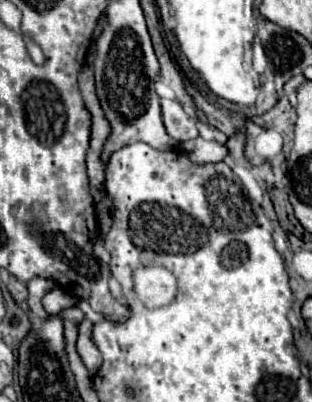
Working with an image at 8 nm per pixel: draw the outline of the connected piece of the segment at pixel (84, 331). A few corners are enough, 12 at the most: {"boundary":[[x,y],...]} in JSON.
{"boundary":[[93,324],[79,326],[77,350],[91,374],[101,366],[101,352],[91,338]]}

